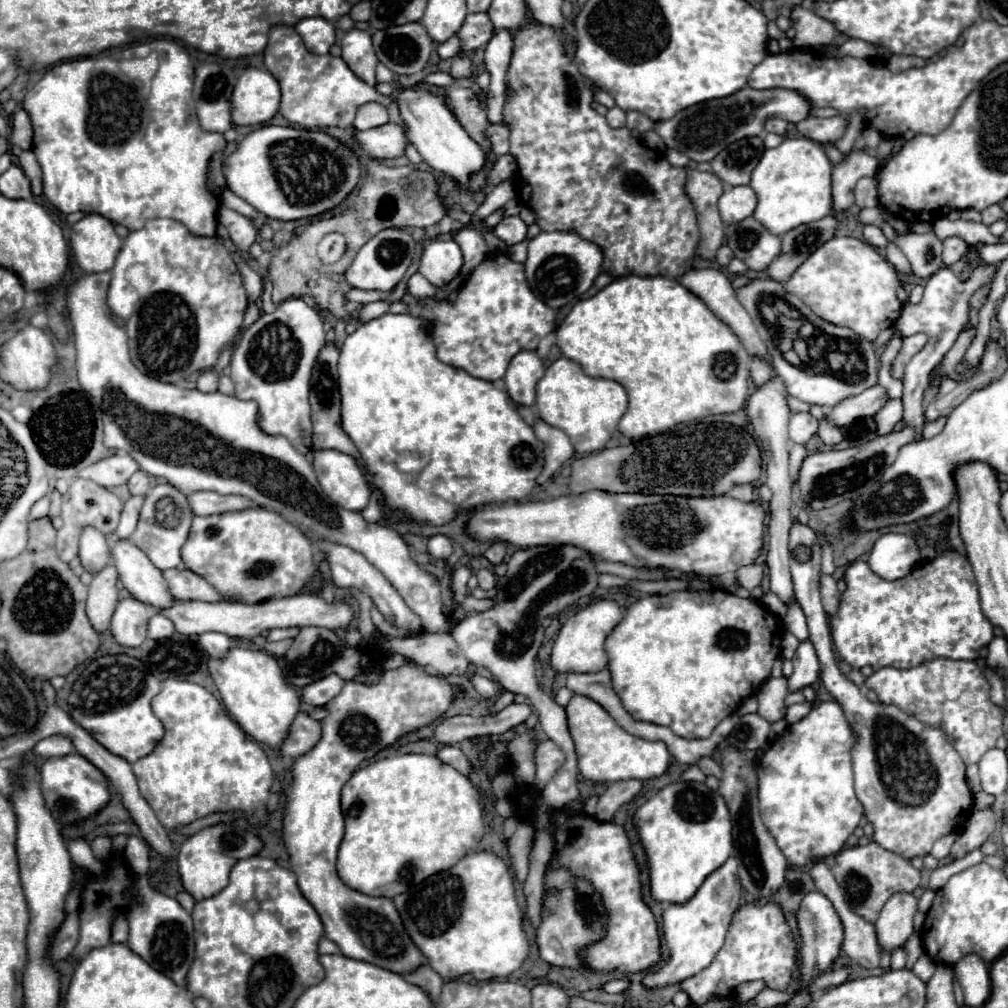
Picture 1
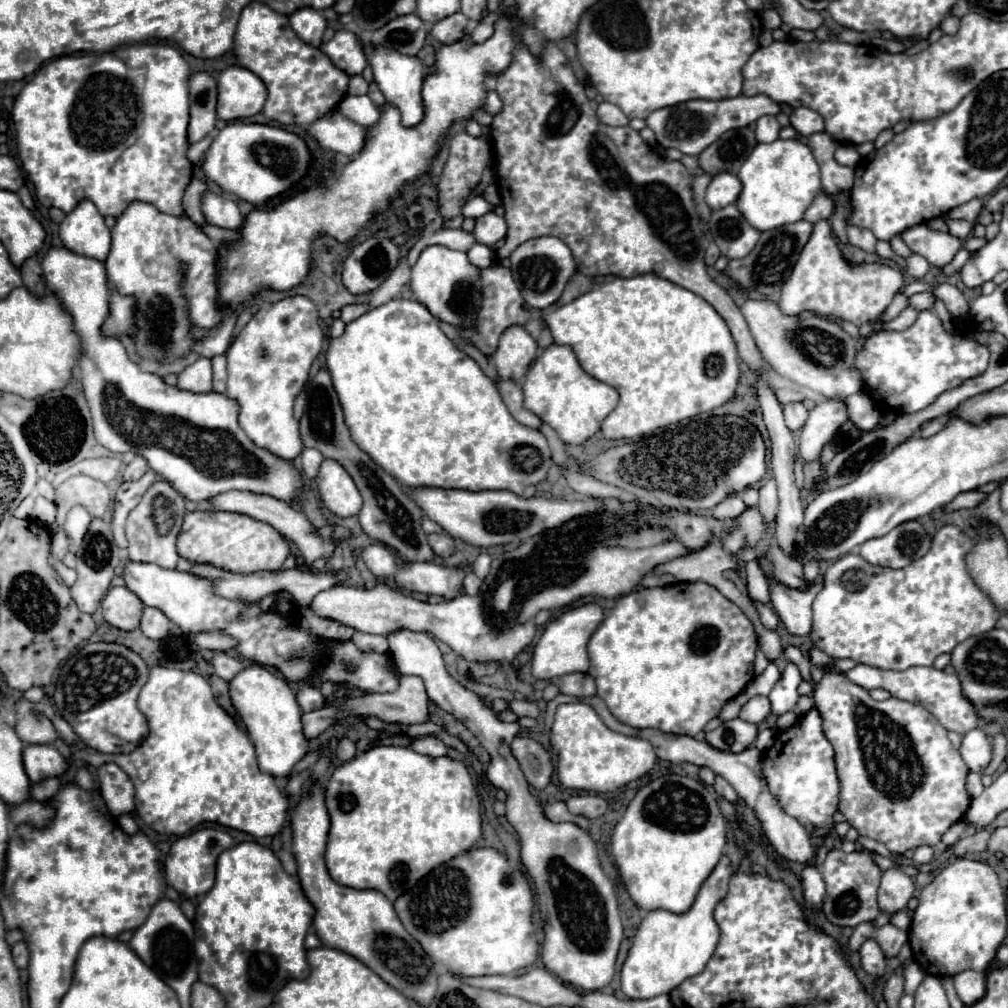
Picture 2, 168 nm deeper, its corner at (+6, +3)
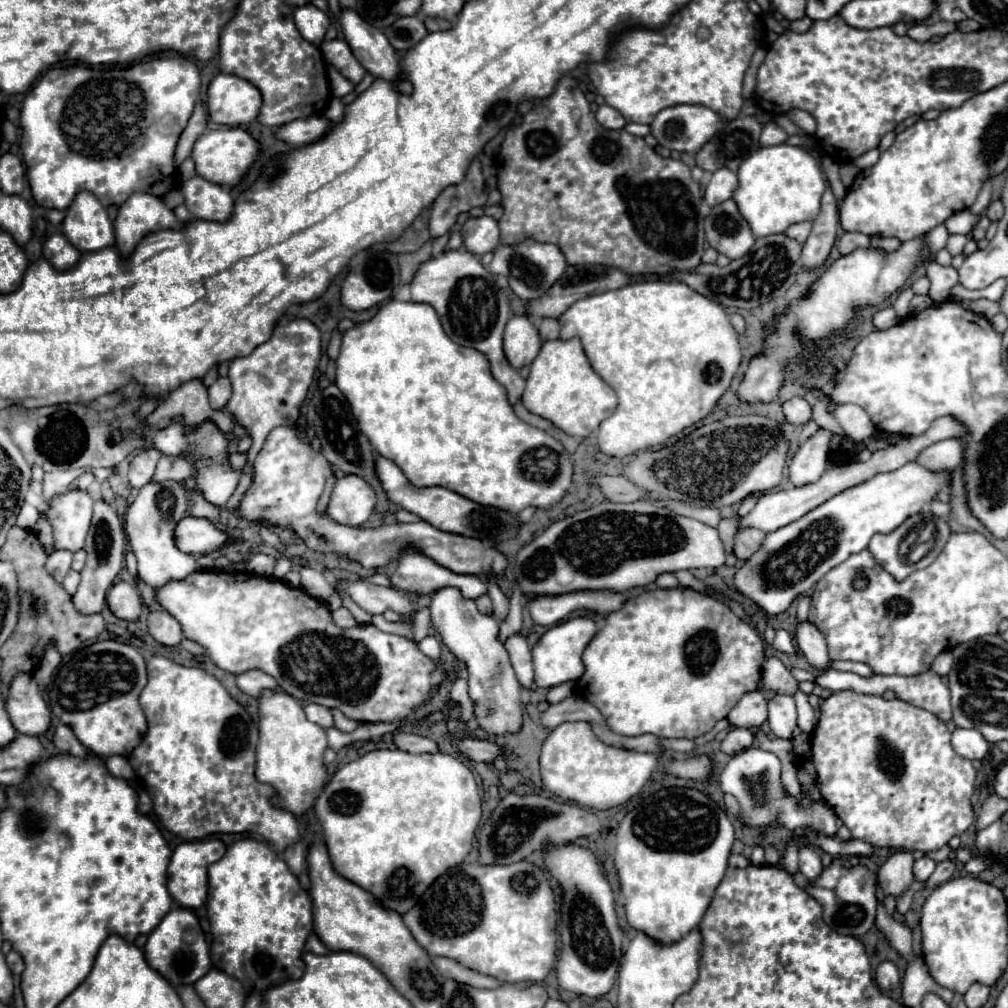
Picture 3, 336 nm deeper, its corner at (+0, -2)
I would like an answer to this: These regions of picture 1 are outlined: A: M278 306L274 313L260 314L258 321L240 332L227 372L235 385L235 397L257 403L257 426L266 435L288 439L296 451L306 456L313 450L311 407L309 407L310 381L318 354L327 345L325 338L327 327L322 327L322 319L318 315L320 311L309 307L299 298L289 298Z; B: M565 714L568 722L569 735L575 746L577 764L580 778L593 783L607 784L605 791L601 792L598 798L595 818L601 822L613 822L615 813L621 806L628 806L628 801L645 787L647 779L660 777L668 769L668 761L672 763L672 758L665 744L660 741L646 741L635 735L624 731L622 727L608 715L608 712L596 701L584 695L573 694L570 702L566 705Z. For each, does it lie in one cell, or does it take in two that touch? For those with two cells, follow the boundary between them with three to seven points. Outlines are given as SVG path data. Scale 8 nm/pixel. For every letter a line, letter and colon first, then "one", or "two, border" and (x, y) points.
A: one
B: two, border (645, 783), (636, 778), (628, 778), (615, 780), (607, 784)

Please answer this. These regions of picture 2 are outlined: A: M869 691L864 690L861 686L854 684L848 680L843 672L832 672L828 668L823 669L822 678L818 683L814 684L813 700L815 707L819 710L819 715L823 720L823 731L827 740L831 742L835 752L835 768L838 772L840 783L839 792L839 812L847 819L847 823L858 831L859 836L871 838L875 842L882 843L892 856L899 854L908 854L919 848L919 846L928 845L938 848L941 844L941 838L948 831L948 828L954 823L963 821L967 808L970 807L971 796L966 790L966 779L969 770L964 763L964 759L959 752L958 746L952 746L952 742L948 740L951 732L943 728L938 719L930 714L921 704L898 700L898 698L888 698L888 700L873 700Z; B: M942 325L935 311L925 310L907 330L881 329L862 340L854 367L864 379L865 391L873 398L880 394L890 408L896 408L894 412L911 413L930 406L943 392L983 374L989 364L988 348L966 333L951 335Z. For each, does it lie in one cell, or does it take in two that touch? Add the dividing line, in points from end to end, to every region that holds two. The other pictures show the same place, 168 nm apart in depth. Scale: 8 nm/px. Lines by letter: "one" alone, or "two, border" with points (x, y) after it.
A: one
B: one

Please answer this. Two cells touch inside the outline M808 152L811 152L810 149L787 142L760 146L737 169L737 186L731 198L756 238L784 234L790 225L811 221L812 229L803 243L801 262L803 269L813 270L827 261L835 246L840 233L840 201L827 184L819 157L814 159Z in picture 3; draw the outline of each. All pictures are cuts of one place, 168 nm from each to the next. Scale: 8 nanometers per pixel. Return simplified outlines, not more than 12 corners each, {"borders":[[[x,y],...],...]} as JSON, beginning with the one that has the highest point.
{"borders":[[[760,146],[732,199],[754,237],[820,214],[810,149]],[[827,186],[802,246],[803,269],[822,266],[840,233],[839,204]]]}

